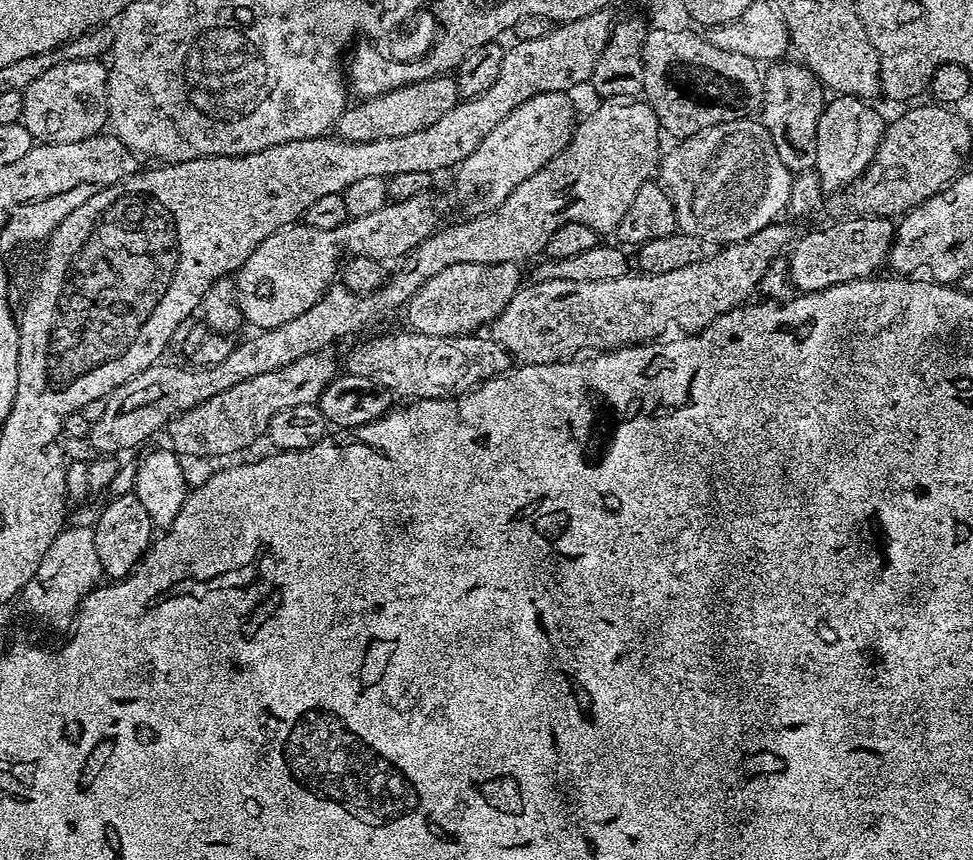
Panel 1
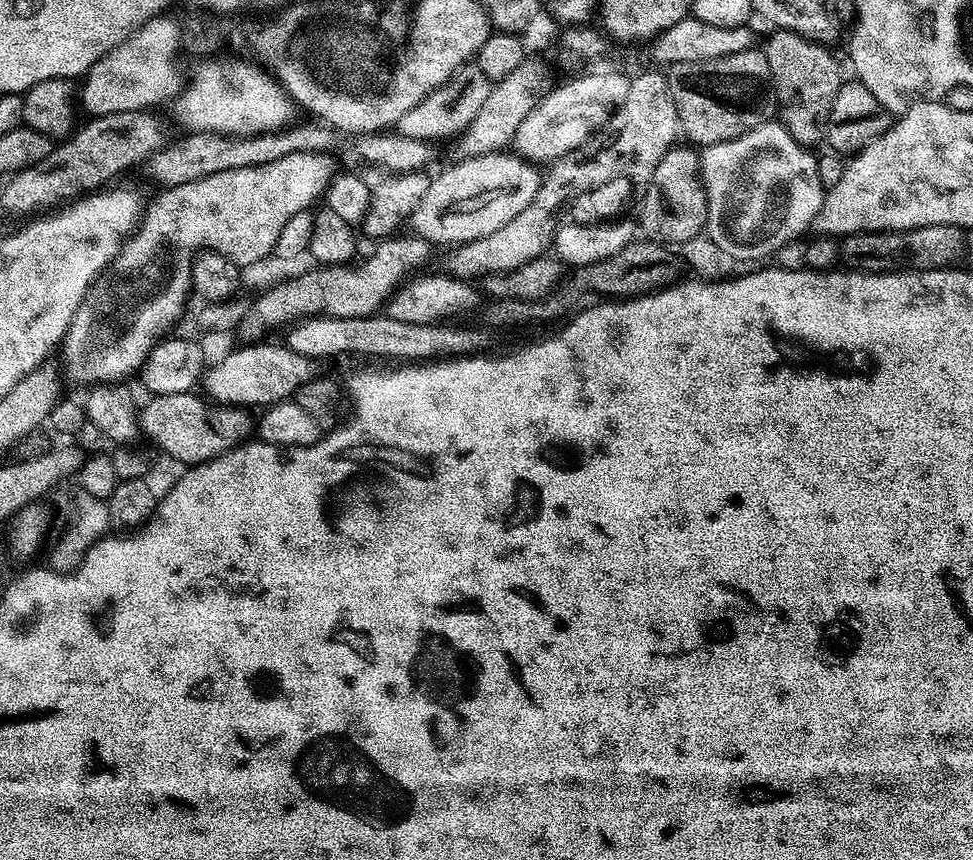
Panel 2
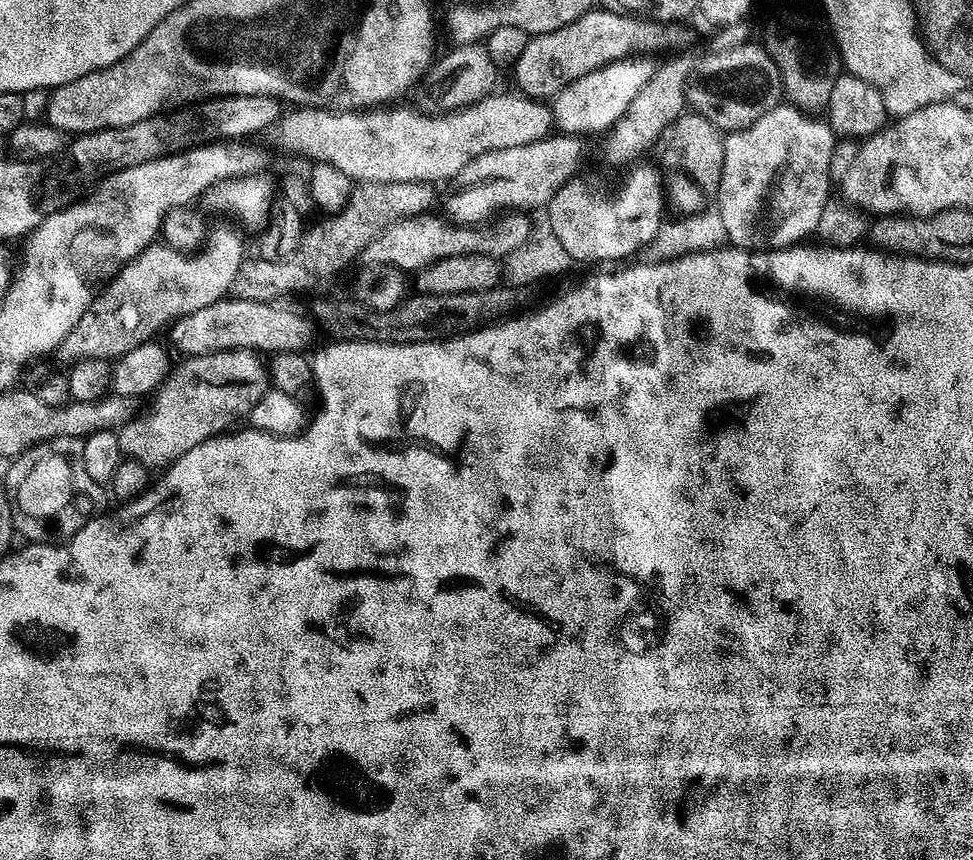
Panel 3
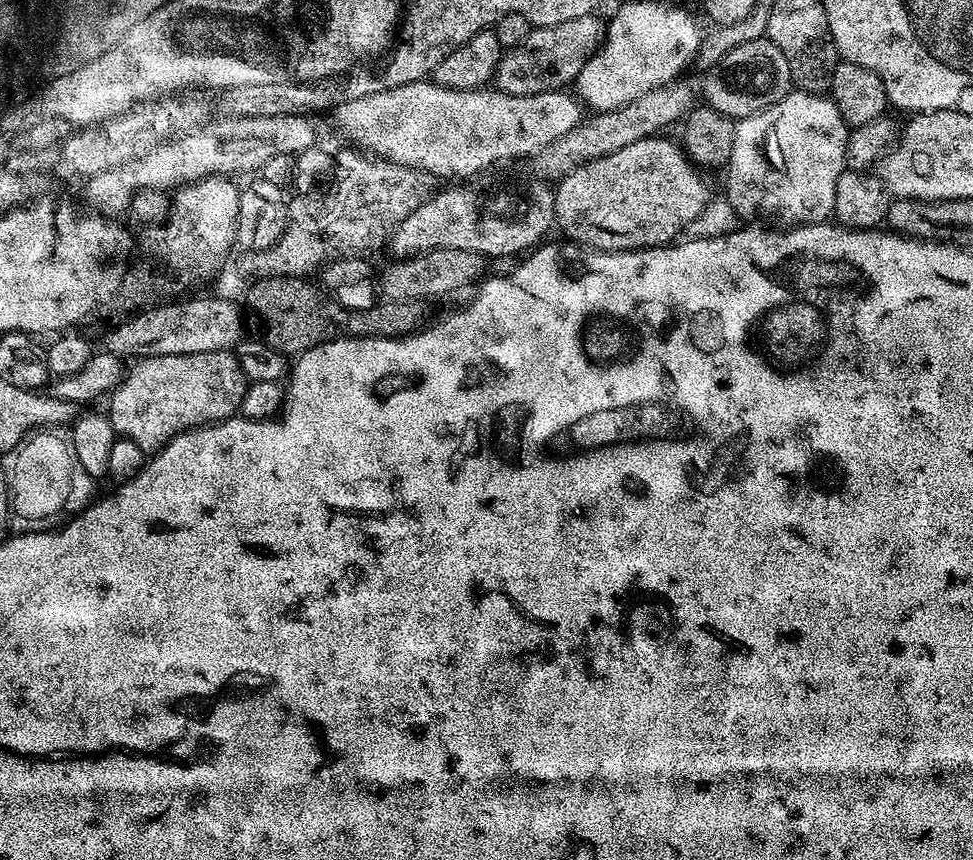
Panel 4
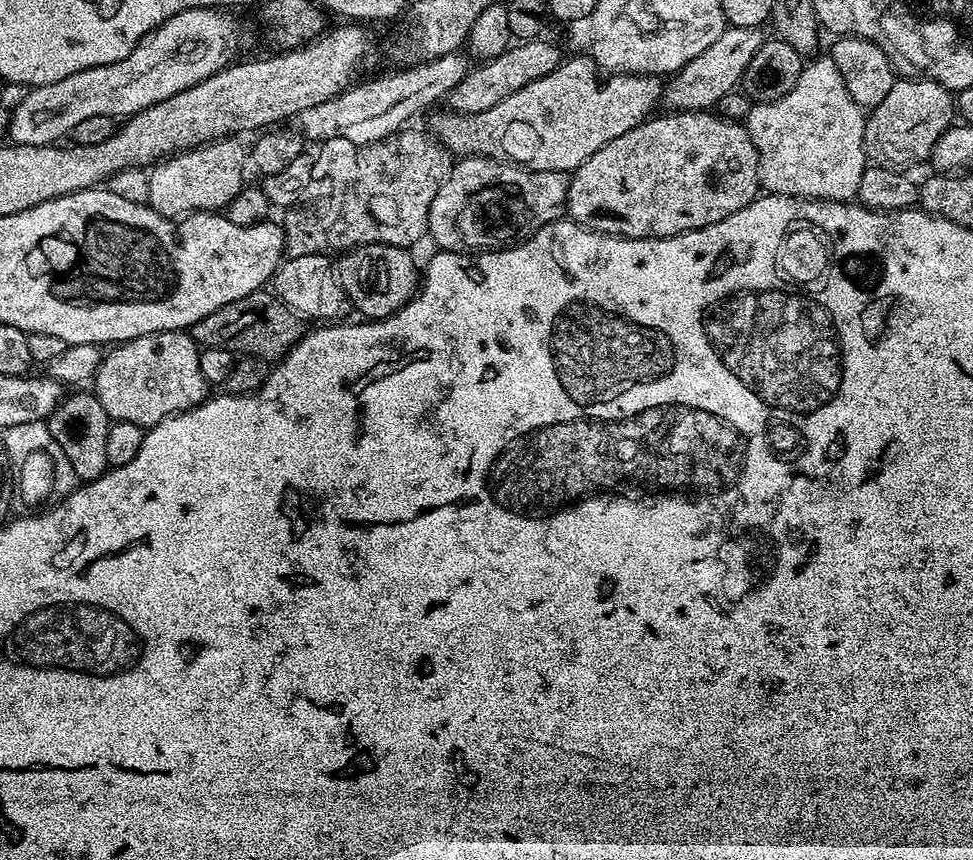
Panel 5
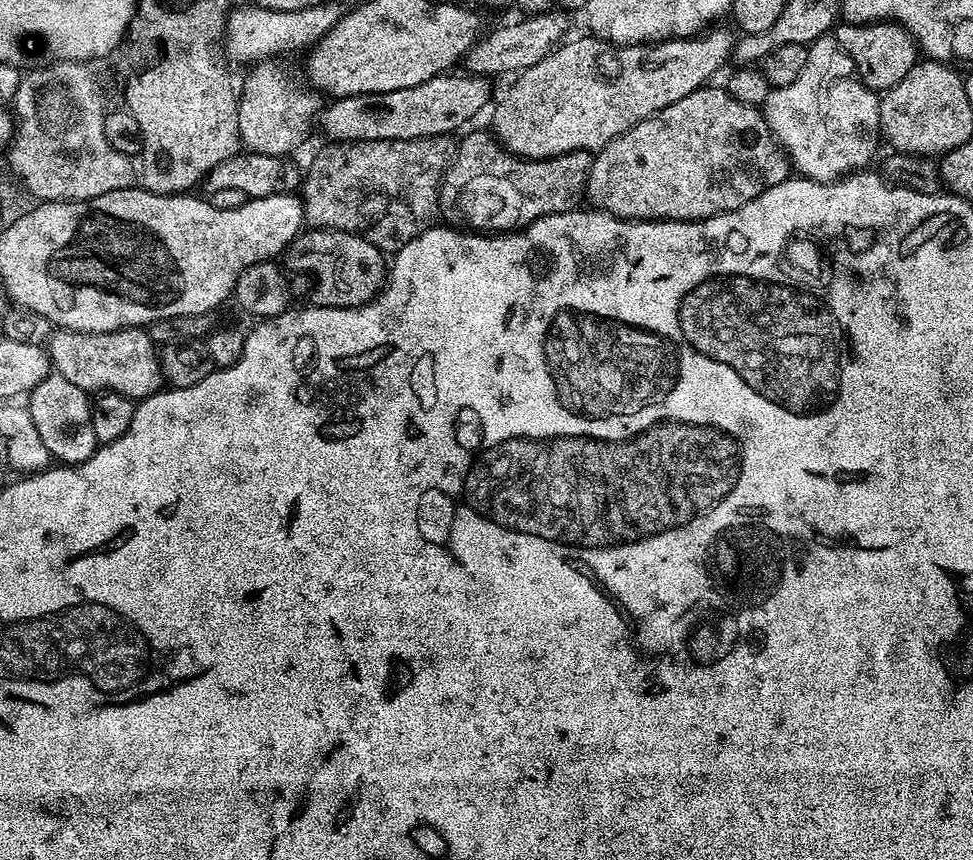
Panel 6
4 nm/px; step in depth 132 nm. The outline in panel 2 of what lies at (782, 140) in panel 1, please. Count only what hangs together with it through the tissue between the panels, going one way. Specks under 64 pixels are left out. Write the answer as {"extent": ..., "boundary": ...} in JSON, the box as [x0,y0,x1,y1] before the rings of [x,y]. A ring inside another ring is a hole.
{"extent":[762,30,842,146],"boundary":[[[776,30],[771,33],[768,45],[763,45],[762,51],[766,62],[770,66],[772,75],[772,91],[774,93],[774,104],[778,109],[779,123],[784,125],[794,139],[802,145],[813,146],[825,139],[830,110],[834,106],[834,98],[838,98],[838,90],[842,83],[840,77],[840,64],[835,56],[825,45],[817,44],[815,40],[808,40],[797,32],[785,32]]]}

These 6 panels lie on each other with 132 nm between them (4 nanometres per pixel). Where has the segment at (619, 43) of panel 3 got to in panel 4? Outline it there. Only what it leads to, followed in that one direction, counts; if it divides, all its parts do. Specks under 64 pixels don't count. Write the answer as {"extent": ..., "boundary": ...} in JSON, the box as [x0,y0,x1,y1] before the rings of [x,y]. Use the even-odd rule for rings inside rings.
{"extent":[494,14,606,96],"boundary":[[[593,14],[558,22],[558,26],[533,27],[522,46],[514,46],[501,55],[494,77],[495,91],[508,96],[529,96],[567,89],[578,78],[582,66],[600,49],[606,28],[598,17]]]}

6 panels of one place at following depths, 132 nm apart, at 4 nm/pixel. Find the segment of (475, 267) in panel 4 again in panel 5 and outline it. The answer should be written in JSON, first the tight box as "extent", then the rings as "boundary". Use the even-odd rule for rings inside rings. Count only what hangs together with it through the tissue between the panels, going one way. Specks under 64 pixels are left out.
{"extent":[334,244,422,320],"boundary":[[[363,244],[348,249],[334,264],[347,303],[368,320],[385,320],[410,303],[422,283],[421,269],[416,269],[412,254],[409,249],[389,244]]]}

